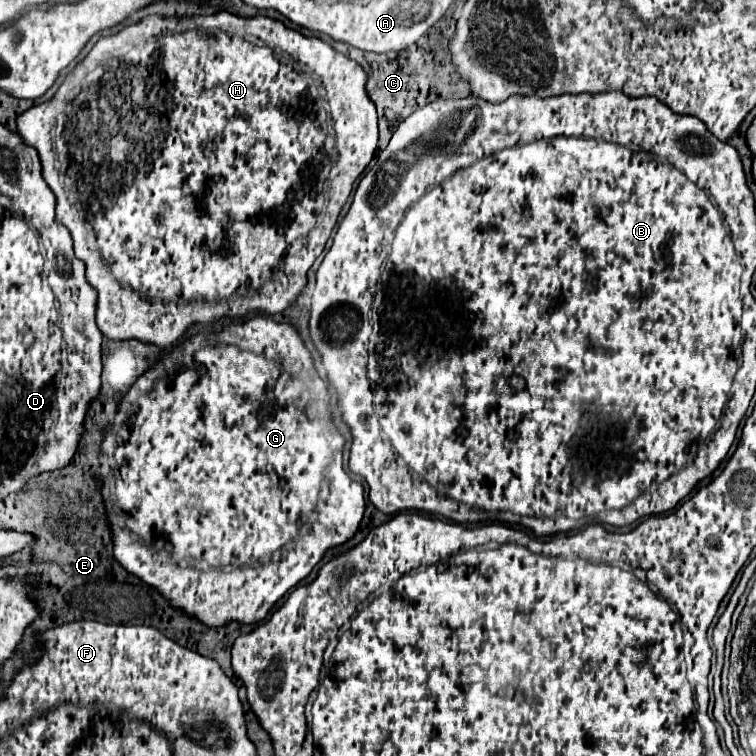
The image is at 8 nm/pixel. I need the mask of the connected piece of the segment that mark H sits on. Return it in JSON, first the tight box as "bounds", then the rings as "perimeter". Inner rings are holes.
{"bounds":[18,12,378,350],"perimeter":[[[220,12],[216,16],[204,18],[208,18],[206,24],[212,28],[182,28],[182,24],[174,24],[174,18],[164,20],[153,15],[123,28],[117,34],[102,37],[96,42],[92,52],[74,68],[74,72],[66,78],[66,82],[59,87],[52,99],[46,104],[30,108],[18,118],[18,134],[24,138],[26,144],[38,150],[42,160],[42,176],[58,200],[56,204],[58,220],[70,230],[74,240],[74,252],[86,264],[86,280],[98,292],[96,322],[100,332],[110,340],[136,338],[140,342],[156,344],[158,348],[166,350],[176,340],[180,340],[186,328],[194,322],[212,324],[222,316],[240,318],[250,312],[276,314],[286,310],[296,300],[300,290],[306,286],[308,268],[318,258],[318,254],[322,254],[332,234],[332,228],[336,226],[338,214],[352,190],[354,180],[370,164],[378,144],[378,120],[374,120],[376,106],[372,104],[364,88],[368,76],[354,60],[346,58],[344,54],[338,54],[320,38],[306,38],[300,32],[286,28],[284,24],[272,24],[270,18],[266,16],[236,18],[226,12]],[[178,36],[184,36],[182,56],[178,56]],[[254,40],[262,40],[262,44],[276,46],[288,56],[280,56],[272,52],[268,46],[258,46],[254,44]],[[302,64],[309,68],[308,71],[312,76],[304,70]],[[312,77],[326,88],[326,96],[322,99],[326,101],[326,114],[322,117],[316,112],[318,92]],[[328,133],[336,135],[334,146],[328,144],[332,142],[328,141]],[[302,248],[308,250],[308,256],[306,254],[302,256]]]}

